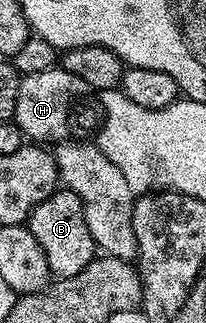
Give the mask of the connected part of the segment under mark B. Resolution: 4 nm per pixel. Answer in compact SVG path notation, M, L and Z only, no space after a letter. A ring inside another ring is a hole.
M60 187L51 197L42 199L38 207L28 214L27 227L38 241L48 264L49 274L57 278L78 275L97 256L98 250L90 235L90 227L86 227L86 215L80 197L74 191Z

